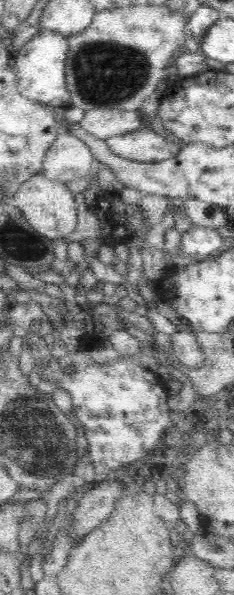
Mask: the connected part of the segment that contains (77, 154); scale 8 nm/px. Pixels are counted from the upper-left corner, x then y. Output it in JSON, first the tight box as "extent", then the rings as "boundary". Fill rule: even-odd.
{"extent":[40,131,95,184],"boundary":[[[60,131],[46,151],[40,172],[48,179],[66,184],[88,176],[95,166],[90,148],[81,139]]]}

